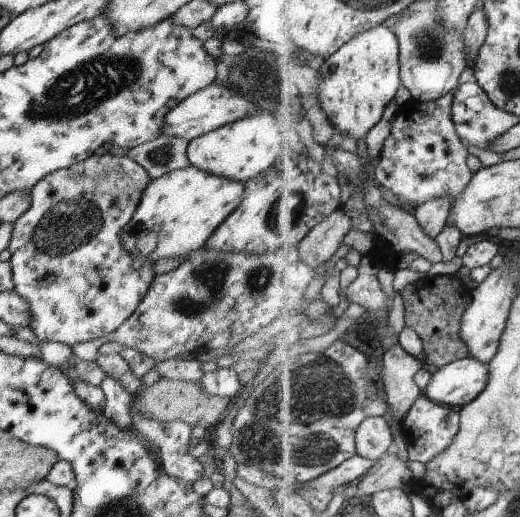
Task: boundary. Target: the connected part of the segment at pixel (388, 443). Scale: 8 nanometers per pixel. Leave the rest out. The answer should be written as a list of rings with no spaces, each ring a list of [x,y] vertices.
[[[384,417],[365,418],[357,428],[357,455],[379,462],[393,446],[393,434]]]

